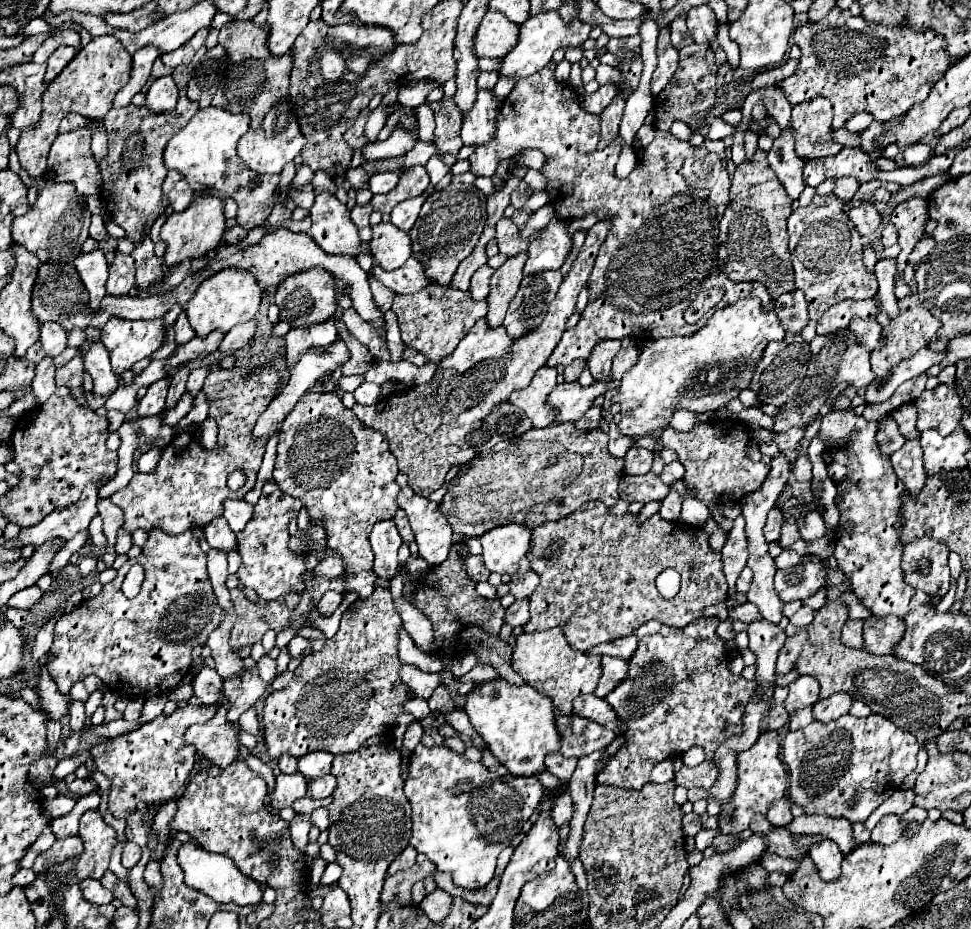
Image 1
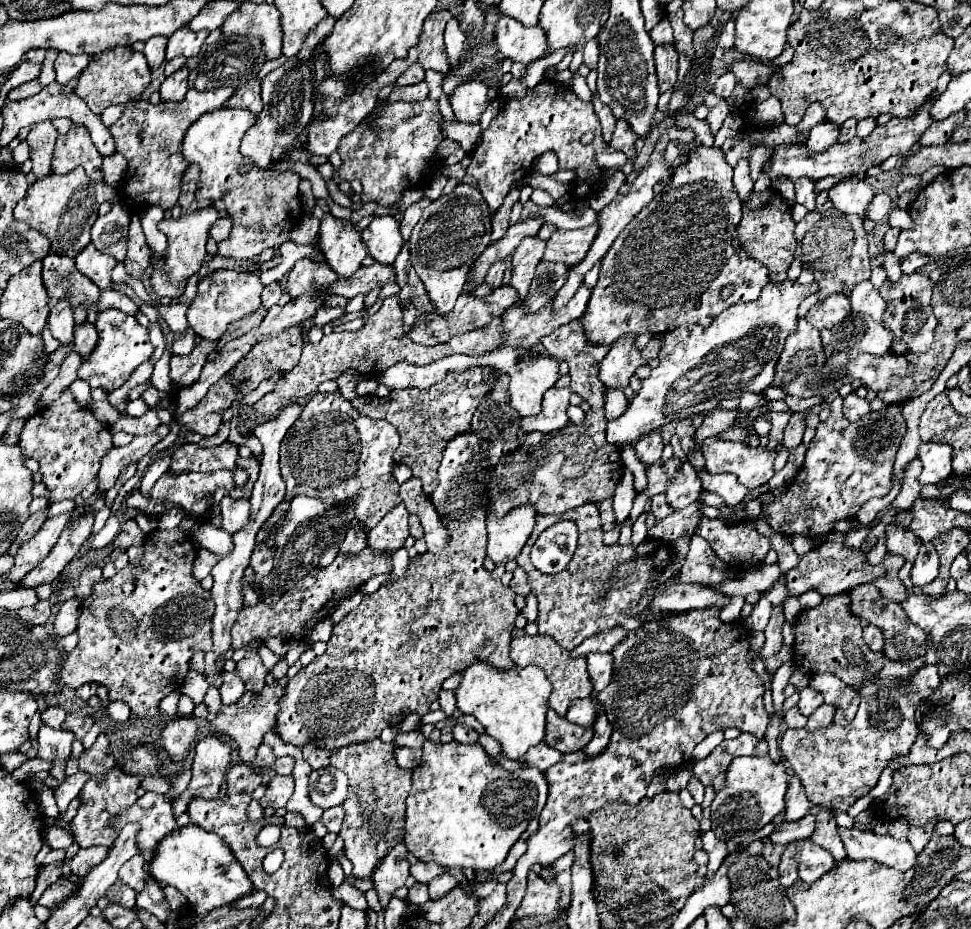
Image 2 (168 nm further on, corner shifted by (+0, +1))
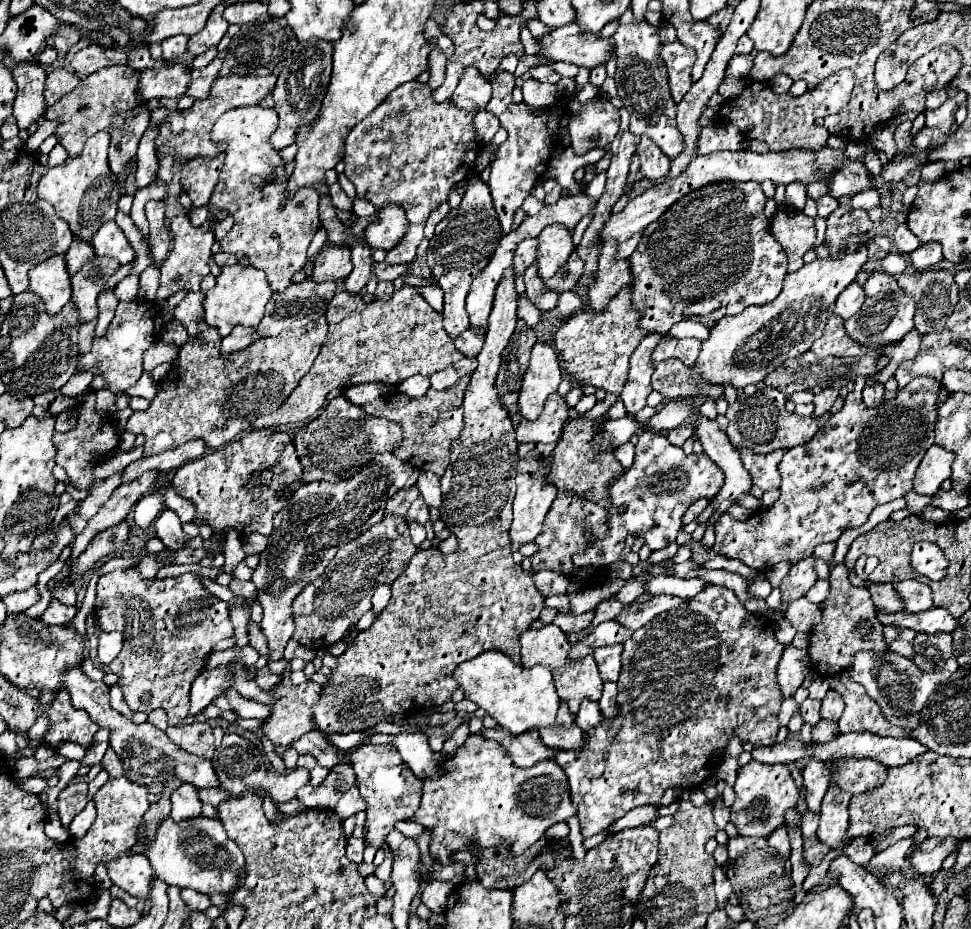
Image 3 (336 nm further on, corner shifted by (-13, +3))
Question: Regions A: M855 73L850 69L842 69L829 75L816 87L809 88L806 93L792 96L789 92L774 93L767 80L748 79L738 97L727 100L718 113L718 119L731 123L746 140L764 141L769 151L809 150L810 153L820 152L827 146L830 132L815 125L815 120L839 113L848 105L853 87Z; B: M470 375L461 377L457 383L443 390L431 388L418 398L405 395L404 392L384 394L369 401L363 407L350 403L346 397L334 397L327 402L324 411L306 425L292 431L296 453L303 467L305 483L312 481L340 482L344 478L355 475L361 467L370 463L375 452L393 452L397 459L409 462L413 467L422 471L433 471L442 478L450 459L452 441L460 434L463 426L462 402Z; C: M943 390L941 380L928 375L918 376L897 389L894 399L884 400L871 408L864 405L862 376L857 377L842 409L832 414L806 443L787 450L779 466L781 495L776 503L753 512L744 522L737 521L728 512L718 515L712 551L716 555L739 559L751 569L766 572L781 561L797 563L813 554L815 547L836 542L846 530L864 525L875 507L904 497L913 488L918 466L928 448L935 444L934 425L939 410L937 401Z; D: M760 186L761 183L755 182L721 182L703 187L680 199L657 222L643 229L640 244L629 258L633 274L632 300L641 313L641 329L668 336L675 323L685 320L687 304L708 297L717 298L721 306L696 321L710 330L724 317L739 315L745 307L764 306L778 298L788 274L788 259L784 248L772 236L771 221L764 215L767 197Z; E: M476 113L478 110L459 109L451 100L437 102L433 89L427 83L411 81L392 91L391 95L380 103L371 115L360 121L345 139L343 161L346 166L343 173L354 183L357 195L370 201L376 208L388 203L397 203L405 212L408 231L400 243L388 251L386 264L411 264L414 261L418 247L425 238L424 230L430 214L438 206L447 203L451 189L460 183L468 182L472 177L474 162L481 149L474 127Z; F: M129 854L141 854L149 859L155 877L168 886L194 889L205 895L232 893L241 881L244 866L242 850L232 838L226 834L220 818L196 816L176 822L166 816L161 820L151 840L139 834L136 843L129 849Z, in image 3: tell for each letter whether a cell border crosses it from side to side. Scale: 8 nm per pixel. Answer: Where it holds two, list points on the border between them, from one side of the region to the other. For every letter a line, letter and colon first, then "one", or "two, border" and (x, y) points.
A: one
B: two, border (361, 408), (372, 416), (387, 418), (396, 422), (401, 427), (402, 438), (393, 452)
C: one
D: one
E: one
F: one

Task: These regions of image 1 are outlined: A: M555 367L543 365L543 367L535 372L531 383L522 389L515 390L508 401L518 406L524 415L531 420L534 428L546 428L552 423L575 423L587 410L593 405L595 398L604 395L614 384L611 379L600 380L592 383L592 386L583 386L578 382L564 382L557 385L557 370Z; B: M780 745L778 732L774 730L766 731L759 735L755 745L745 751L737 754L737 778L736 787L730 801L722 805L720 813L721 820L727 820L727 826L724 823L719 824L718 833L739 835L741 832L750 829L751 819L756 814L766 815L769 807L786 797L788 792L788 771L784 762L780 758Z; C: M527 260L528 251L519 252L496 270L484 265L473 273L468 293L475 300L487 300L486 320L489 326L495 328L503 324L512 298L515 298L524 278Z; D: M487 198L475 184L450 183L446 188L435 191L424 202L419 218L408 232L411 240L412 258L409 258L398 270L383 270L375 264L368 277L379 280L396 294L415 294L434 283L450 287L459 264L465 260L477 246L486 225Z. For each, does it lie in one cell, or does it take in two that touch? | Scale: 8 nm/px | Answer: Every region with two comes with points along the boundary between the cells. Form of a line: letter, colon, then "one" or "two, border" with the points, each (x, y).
A: two, border (556, 384), (545, 400), (546, 404), (555, 413), (554, 422)
B: one
C: two, border (494, 270), (490, 275), (489, 292), (486, 295), (486, 299)
D: two, border (412, 258), (422, 266), (424, 274), (434, 282)

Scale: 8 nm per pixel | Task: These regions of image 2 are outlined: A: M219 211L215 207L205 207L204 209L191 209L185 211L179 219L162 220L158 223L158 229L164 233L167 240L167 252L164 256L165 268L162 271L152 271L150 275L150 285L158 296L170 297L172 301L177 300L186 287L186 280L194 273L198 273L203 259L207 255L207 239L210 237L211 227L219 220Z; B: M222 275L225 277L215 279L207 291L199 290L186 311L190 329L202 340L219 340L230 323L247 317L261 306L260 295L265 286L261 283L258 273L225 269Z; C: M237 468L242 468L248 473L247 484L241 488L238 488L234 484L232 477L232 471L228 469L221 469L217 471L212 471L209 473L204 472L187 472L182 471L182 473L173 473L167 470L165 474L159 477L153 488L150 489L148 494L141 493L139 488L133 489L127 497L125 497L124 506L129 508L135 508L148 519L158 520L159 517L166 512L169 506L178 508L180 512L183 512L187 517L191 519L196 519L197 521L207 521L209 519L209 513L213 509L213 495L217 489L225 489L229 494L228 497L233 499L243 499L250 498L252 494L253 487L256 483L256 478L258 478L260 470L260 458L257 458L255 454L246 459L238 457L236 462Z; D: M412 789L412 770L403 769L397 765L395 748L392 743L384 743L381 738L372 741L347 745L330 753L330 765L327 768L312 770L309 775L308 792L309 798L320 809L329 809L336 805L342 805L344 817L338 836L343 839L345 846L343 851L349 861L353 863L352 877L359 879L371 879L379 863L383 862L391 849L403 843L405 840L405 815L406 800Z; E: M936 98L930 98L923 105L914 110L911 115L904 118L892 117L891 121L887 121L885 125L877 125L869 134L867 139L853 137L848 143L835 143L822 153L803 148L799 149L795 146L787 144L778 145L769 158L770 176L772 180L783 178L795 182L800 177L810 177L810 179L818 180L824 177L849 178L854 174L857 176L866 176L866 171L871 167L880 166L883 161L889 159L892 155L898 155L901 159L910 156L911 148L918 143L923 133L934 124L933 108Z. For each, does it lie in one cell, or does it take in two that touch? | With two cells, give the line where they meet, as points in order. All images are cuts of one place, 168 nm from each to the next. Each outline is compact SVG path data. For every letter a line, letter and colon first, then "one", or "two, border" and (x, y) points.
A: one
B: one
C: one
D: two, border (330, 764), (347, 777), (347, 794), (342, 804)
E: one

